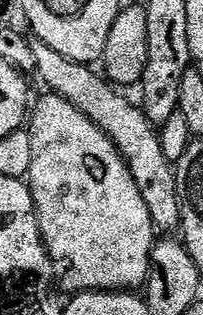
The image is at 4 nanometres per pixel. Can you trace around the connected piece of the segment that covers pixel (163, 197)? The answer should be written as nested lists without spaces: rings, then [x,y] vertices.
[[[31,40],[30,45],[35,74],[49,88],[47,90],[65,98],[75,109],[82,111],[114,143],[149,208],[153,226],[159,232],[168,232],[165,233],[168,235],[177,232],[180,226],[180,200],[177,197],[176,175],[172,163],[162,151],[155,126],[145,117],[142,109],[137,104],[132,105],[101,74],[96,75],[90,70],[93,68],[87,64],[68,60],[41,41]]]

